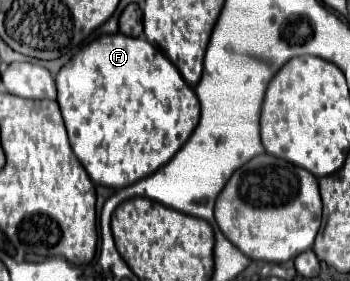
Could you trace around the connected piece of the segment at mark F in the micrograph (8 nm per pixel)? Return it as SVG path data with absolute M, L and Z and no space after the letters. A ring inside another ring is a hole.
M105 34L83 46L55 76L57 104L61 108L71 148L93 184L109 188L125 188L167 164L175 152L187 142L199 122L199 100L195 90L183 80L177 68L163 52L145 38Z

